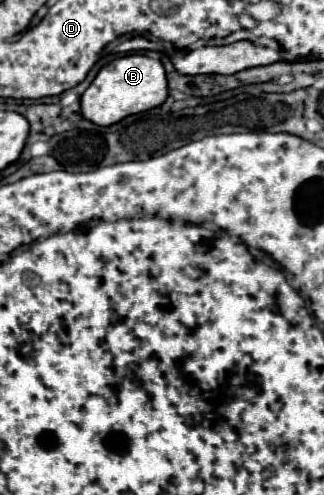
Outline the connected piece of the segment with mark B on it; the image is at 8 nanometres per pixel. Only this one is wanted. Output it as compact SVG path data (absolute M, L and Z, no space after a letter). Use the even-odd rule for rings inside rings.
M130 54L106 64L82 94L82 116L98 126L112 126L130 114L148 112L168 98L168 84L160 60Z

